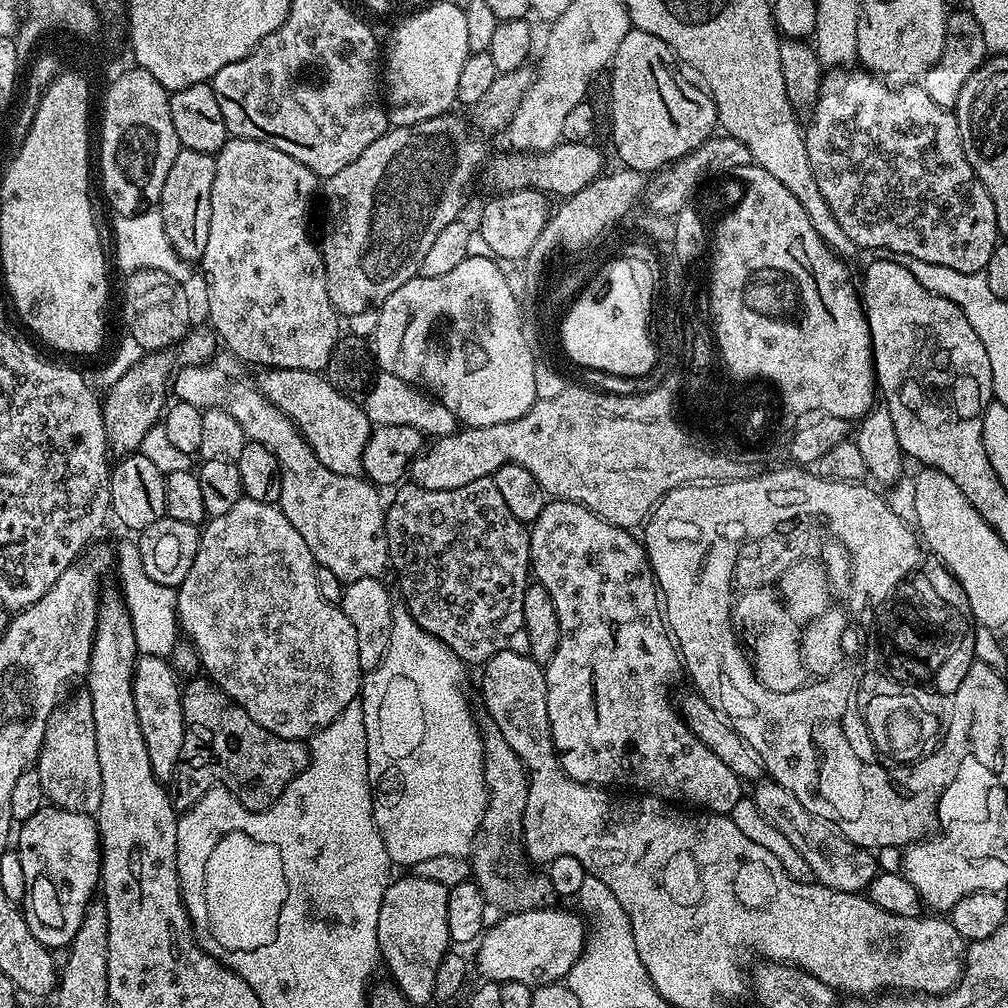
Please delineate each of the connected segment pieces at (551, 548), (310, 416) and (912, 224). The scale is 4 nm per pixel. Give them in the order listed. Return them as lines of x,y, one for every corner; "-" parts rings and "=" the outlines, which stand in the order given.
549,499
544,505
542,514
533,520
528,537
528,554
530,557
530,572
535,583
540,584
554,598
554,610
558,610
558,626
560,627
560,641
554,658
544,668
546,678
546,714
550,718
552,741
556,747
556,757
560,759
562,770
570,778
583,784
597,786
613,786
625,784
625,789
639,790
644,794
659,794
669,802
679,802
684,806
697,804
700,810
707,810
717,814
730,814
734,806
742,799
742,781
730,770
730,766
722,763
711,750
706,750
698,738
688,729
688,723
680,717
674,700
668,697
668,684
675,682
682,676
682,657
670,635
666,617
662,611
662,596
658,591
656,578
652,574
652,564
648,560
648,553
644,551
643,543
632,537
633,533
627,528
619,528
606,522
598,514
594,514
584,504
576,504
573,500
=
269,368
261,373
258,381
260,392
295,422
304,441
314,450
318,462
322,462
326,470
334,470
334,474
360,476
366,442
374,427
363,405
352,401
355,399
347,393
339,392
318,372
=
836,66
823,73
820,81
820,93
818,94
815,104
813,104
810,109
810,115
812,115
812,125
810,125
809,128
807,125
807,127
803,129
803,134
804,141
806,142
806,154
810,158
810,170
814,170
814,182
818,182
818,190
822,192
822,198
826,198
826,206
830,206
830,214
834,214
834,218
838,218
838,226
842,226
842,234
846,234
846,238
850,238
850,242
854,242
857,249
885,248
885,250
888,251
885,253
899,254
900,256
913,256
922,262
934,262
938,266
950,266
950,270
962,270
962,274
983,272
984,267
990,262
990,254
994,254
994,250
998,243
998,229
996,226
996,215
994,214
994,202
990,202
990,194
986,194
986,186
982,186
982,182
974,174
970,162
966,162
966,154
962,150
962,138
960,137
960,131
958,130
955,111
938,106
938,102
934,102
934,98
930,98
930,94
926,94
926,90
919,83
913,82
895,88
891,84
884,83
879,76
867,70
861,70
859,67

